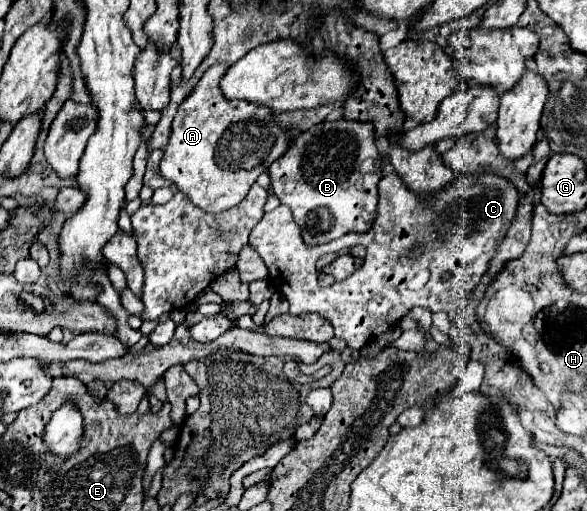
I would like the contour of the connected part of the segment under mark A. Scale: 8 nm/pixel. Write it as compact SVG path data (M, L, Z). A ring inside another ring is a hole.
M212 65L198 81L192 95L180 105L168 147L160 163L164 179L172 181L196 207L206 213L220 213L238 205L250 185L290 147L286 129L278 127L272 111L248 101L228 101L222 97L220 79L228 65ZM282 137L280 147L276 141ZM276 147L276 149L274 149Z

